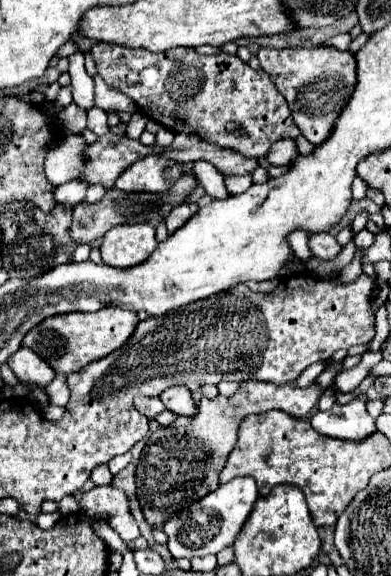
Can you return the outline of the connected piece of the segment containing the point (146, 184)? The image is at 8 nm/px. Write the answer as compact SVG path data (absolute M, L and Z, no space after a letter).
M145 156L123 170L115 182L115 188L123 192L163 192L173 186L181 170L177 162L159 156Z

